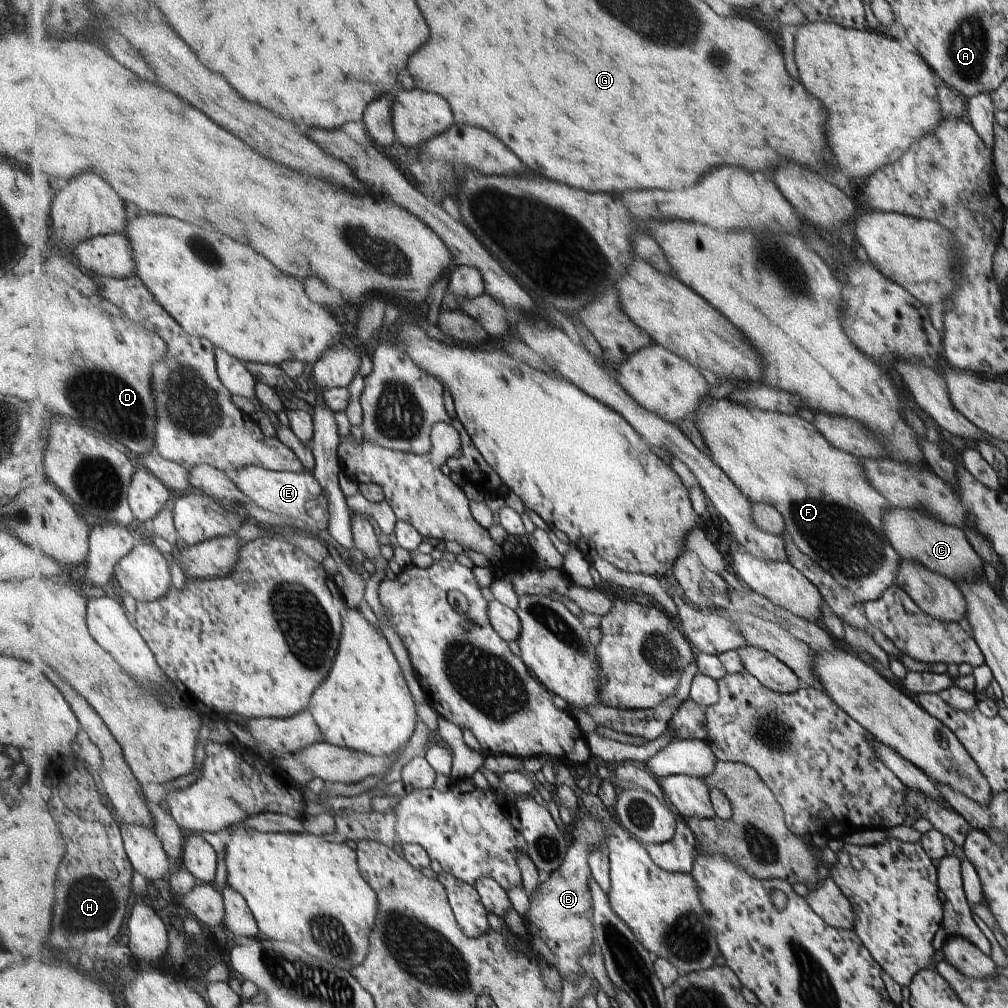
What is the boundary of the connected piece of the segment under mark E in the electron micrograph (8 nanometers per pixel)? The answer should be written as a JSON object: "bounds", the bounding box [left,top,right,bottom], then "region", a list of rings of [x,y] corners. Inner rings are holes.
{"bounds":[232,466,330,531],"region":[[[248,466],[232,475],[237,486],[246,494],[250,502],[275,514],[295,518],[303,523],[308,531],[330,528],[330,507],[324,488],[313,471],[272,471],[265,467]]]}

